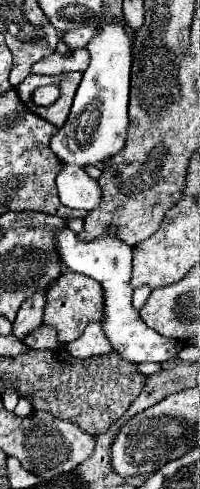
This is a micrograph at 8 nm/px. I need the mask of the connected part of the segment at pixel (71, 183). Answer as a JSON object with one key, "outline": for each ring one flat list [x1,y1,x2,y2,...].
{"outline":[[62,165,56,175,56,189,60,203,70,209,90,211,100,201,100,189,96,179,88,177,78,165]]}

